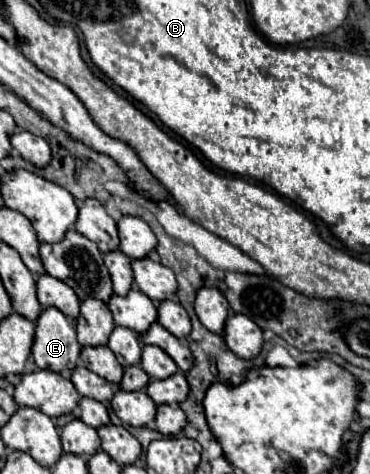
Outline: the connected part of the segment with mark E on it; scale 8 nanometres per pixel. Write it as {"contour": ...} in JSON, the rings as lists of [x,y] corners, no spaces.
{"contour":[[[45,307],[41,311],[41,315],[35,321],[35,337],[33,337],[33,347],[31,347],[31,355],[33,355],[39,369],[65,373],[65,371],[71,371],[77,365],[81,345],[77,343],[73,327],[75,327],[73,319],[69,319],[57,307]]]}

